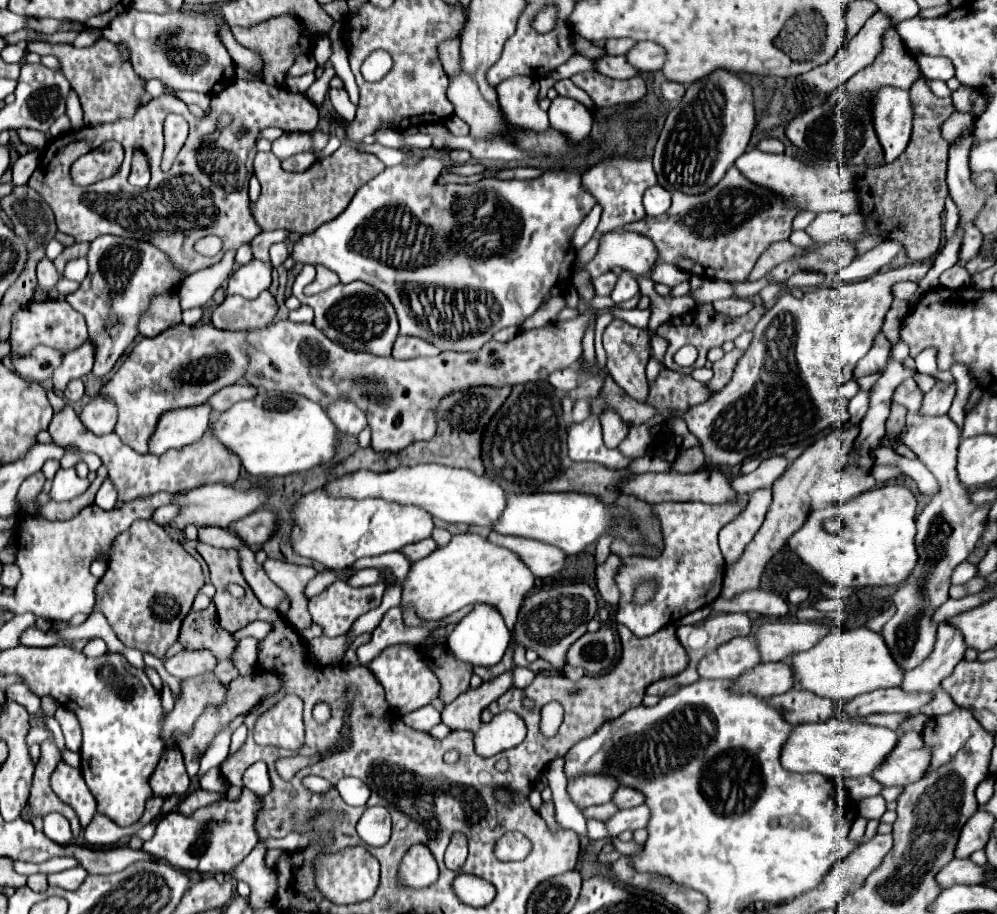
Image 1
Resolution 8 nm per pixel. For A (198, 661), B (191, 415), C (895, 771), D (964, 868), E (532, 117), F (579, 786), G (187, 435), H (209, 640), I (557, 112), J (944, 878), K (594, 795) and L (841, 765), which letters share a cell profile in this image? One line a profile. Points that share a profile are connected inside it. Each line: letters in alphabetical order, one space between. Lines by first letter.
A
B G
C
D J
E
F K
H
I
L

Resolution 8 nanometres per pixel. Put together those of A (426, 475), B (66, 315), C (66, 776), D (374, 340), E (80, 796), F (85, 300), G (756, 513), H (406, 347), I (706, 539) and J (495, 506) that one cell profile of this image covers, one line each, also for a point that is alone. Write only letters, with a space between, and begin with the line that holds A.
A J
B
C E
D
F
G
H
I

